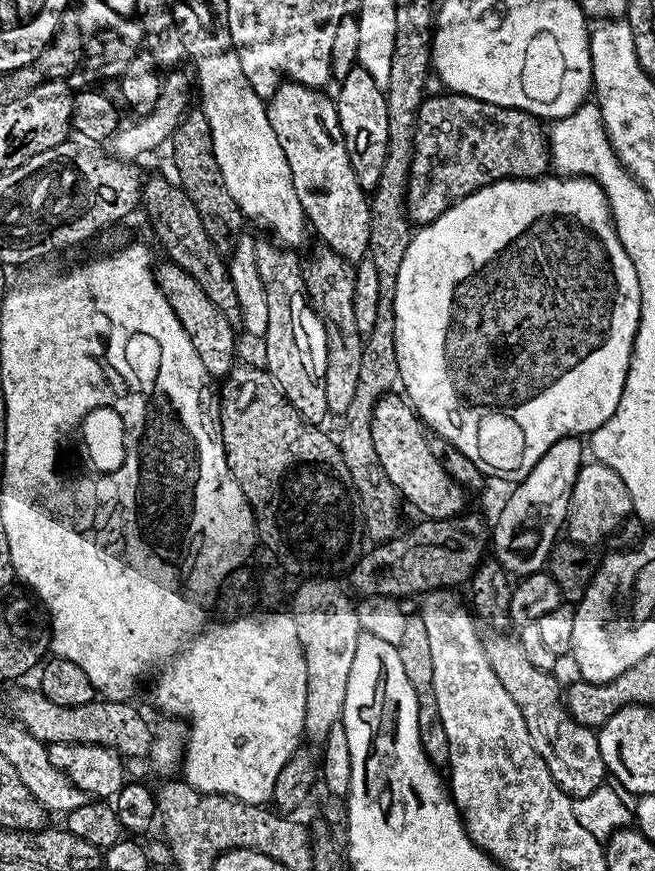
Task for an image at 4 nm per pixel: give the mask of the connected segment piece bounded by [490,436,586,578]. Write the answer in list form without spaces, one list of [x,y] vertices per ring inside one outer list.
[[[563,436],[530,470],[525,480],[519,481],[508,496],[500,517],[490,532],[490,548],[494,558],[513,577],[523,578],[541,571],[548,563],[552,547],[558,542],[568,518],[568,503],[574,490],[580,465],[585,463],[586,452],[580,449],[581,441],[574,436]]]

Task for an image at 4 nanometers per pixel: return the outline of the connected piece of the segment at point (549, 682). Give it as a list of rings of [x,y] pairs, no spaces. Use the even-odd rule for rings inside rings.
[[[492,634],[492,637],[487,637],[484,640],[484,653],[494,674],[498,674],[498,682],[506,686],[506,694],[510,694],[518,710],[522,710],[522,718],[526,722],[534,750],[542,762],[546,762],[546,770],[550,770],[554,782],[568,797],[594,794],[594,790],[598,790],[598,786],[606,780],[597,733],[574,722],[564,706],[562,688],[556,685],[555,675],[538,670],[531,664],[520,649],[520,641],[515,635],[504,635],[508,634]]]

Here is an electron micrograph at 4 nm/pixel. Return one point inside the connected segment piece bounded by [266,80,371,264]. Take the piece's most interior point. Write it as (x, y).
(337, 209)

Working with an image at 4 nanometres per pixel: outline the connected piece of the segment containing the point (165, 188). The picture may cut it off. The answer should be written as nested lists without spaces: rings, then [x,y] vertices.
[[[152,176],[143,181],[142,212],[144,208],[149,222],[152,223],[153,234],[164,236],[164,256],[202,286],[203,293],[233,326],[239,325],[241,321],[238,297],[234,294],[234,282],[228,273],[225,257],[214,246],[214,242],[210,242],[210,234],[206,234],[206,226],[202,226],[202,218],[194,202],[190,202],[183,188],[169,180],[164,176]]]

